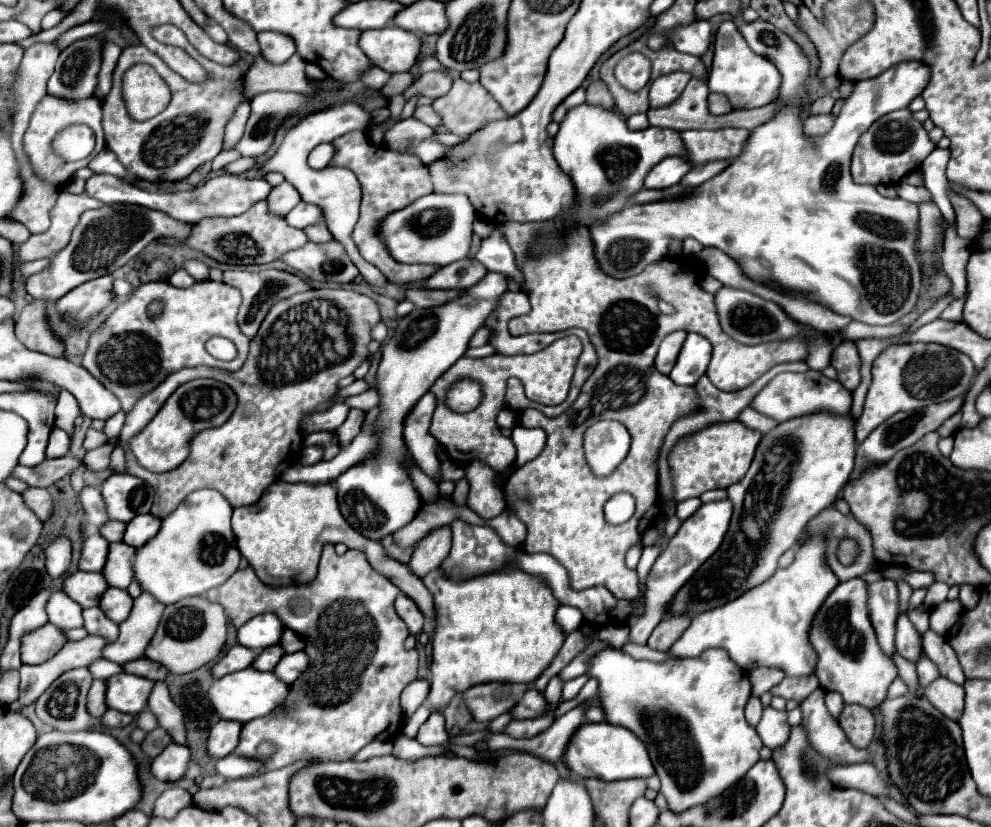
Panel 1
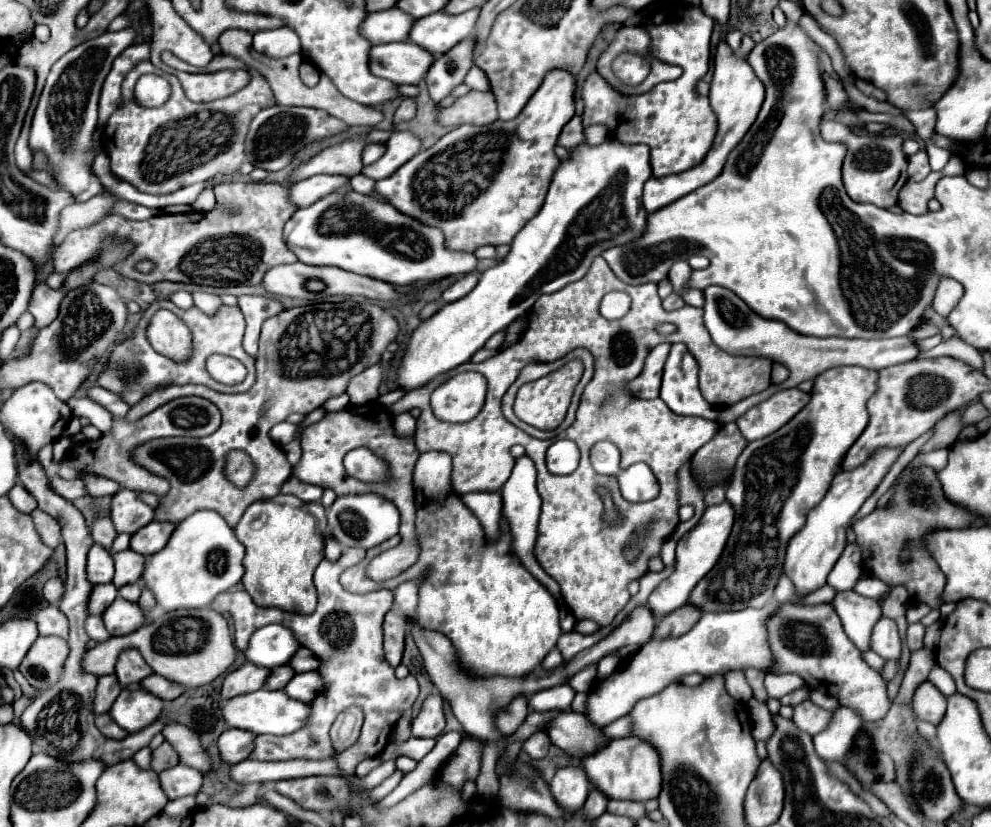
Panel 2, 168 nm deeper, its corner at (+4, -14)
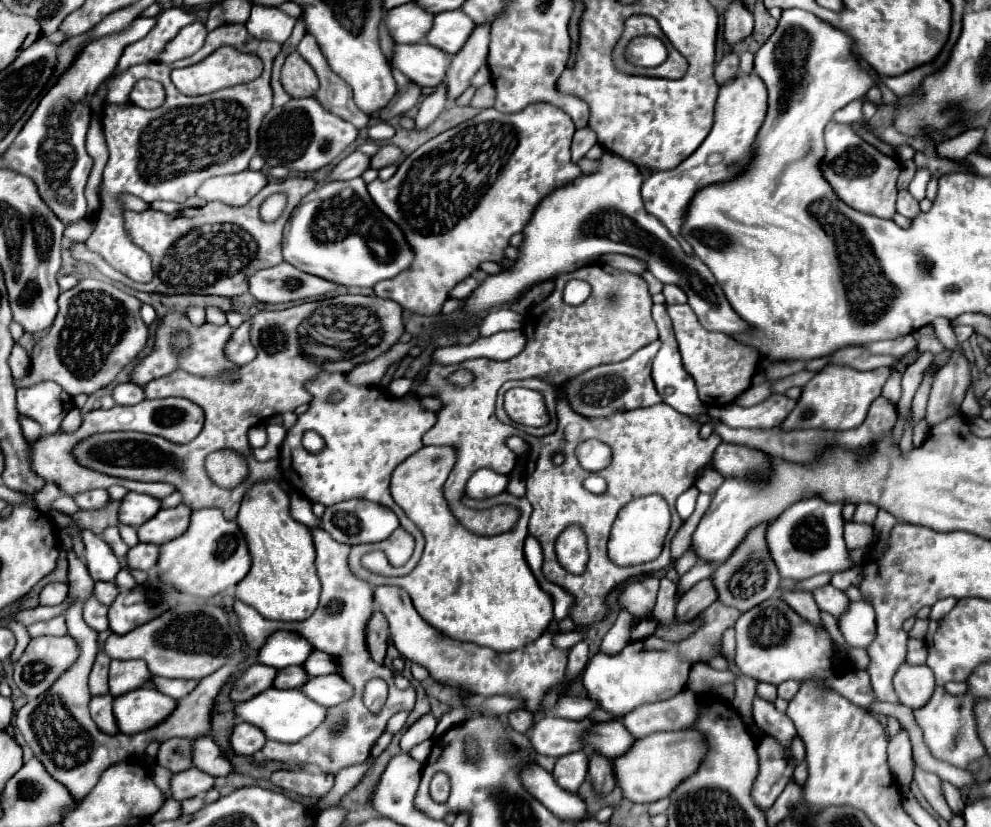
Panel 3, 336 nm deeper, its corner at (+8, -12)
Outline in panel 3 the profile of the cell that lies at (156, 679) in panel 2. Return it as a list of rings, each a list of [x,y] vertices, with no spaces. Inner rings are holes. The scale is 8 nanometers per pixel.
[[[155,676],[153,684],[161,694],[179,700],[179,698],[187,696],[197,686],[197,680],[169,680],[169,678],[157,678]]]

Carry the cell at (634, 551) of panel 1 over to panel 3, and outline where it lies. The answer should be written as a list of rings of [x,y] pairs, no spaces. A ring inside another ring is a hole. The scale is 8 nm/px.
[[[621,610],[617,616],[615,626],[609,630],[609,634],[605,634],[603,642],[601,642],[601,652],[603,654],[619,654],[619,650],[623,650],[629,644],[629,632],[634,617],[626,610]]]

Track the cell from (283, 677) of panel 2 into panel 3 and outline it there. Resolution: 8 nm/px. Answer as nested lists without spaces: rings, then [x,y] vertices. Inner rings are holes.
[[[289,666],[283,670],[277,670],[277,676],[273,680],[275,688],[299,688],[305,682],[307,674],[301,666]]]

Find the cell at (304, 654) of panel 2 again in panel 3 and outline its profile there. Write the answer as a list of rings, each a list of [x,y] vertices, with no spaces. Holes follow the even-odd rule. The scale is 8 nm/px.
[[[313,650],[309,654],[309,660],[305,660],[303,664],[305,672],[309,676],[319,676],[319,674],[333,674],[337,672],[337,666],[333,664],[333,658],[325,652],[319,652],[319,650]]]

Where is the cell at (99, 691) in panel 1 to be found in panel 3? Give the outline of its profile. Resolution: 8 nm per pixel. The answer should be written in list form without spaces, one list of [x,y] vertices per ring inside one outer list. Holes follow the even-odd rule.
[[[99,652],[97,658],[95,658],[95,664],[93,664],[93,670],[91,670],[91,676],[89,676],[89,692],[93,696],[105,696],[109,694],[109,684],[107,684],[107,672],[109,672],[109,658]]]

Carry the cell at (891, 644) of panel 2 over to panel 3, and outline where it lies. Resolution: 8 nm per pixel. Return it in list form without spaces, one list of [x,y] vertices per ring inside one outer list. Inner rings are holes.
[[[851,602],[847,614],[839,620],[839,628],[853,648],[867,648],[877,632],[873,606],[867,602]]]

